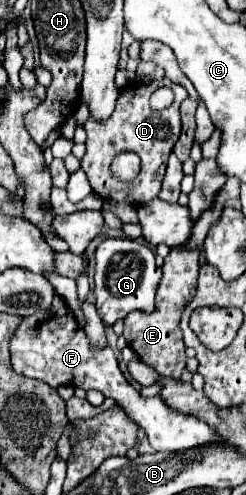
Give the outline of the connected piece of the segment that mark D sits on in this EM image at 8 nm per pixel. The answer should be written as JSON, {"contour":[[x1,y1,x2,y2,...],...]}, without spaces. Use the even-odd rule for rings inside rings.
{"contour":[[167,78,153,80,149,86,137,84,131,88,121,90,117,100,117,110,109,120,105,120,101,126,97,122,89,122,85,131,85,156,81,160,81,170,87,174,93,190,99,196,109,196,115,202,149,202,153,200,161,190,161,178,165,176,165,158,169,158,173,144,179,138,181,132,181,118,179,118,179,104,187,98,187,90],[153,84,169,86,175,92,175,102,165,108,163,112,155,112,149,108,149,92,153,92],[117,150,133,150,141,158,141,170,135,180,123,182,117,180,111,172,111,162,117,156]]}

